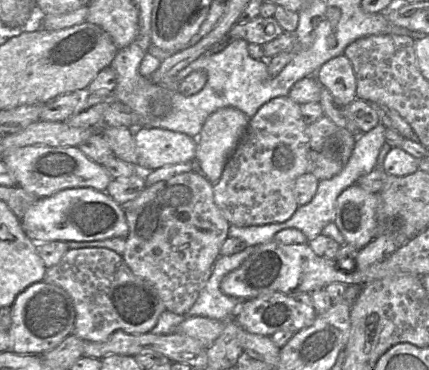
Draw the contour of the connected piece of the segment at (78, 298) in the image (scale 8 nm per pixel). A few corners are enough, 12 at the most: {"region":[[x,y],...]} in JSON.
{"region":[[106,248],[68,250],[44,280],[65,290],[73,335],[150,332],[155,288]]}

